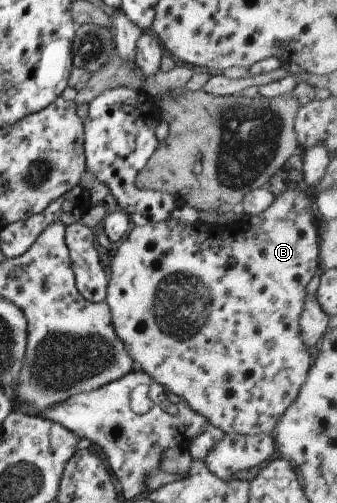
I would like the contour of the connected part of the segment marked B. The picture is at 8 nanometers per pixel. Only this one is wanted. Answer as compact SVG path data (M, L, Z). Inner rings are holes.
M294 184L278 195L262 213L247 215L246 218L231 225L208 224L197 220L195 223L182 223L169 217L166 220L133 227L126 239L110 260L110 278L107 282L105 301L111 314L111 323L116 336L123 342L131 356L135 370L146 373L153 381L161 384L169 393L183 398L186 404L208 419L210 425L220 428L224 434L272 435L282 413L296 398L299 388L304 384L310 357L302 342L299 331L299 314L307 292L304 290L312 275L318 272L319 252L317 237L319 220L313 206L312 194L299 191Z

